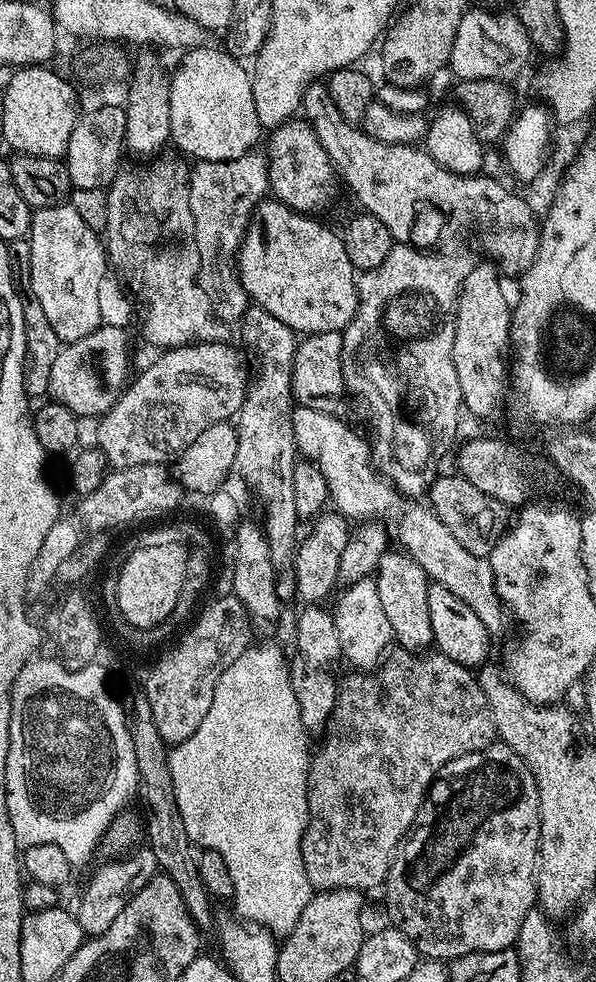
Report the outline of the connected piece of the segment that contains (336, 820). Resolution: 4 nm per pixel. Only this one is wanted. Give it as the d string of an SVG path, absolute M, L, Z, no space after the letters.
M393 647L386 658L371 670L352 670L345 680L339 681L336 690L336 705L328 718L328 727L322 733L324 741L320 749L313 751L308 766L308 826L300 843L302 862L306 870L306 878L313 889L355 888L357 890L379 889L388 878L392 859L399 852L405 836L412 831L420 807L424 805L424 797L428 795L428 787L432 785L436 775L454 758L462 754L470 754L490 746L497 739L496 723L492 721L492 711L488 708L486 694L480 689L473 669L454 662L454 658L446 658L438 650L413 650L411 648Z

